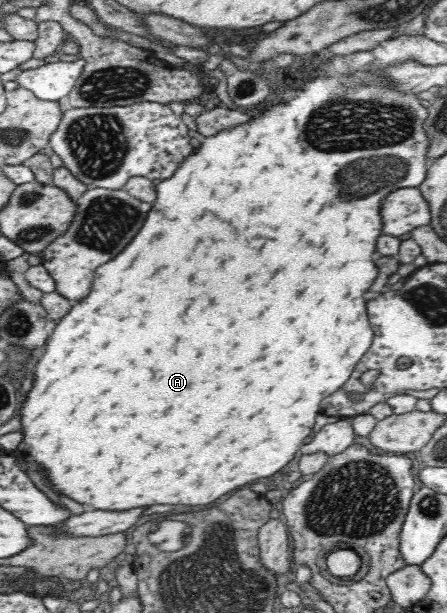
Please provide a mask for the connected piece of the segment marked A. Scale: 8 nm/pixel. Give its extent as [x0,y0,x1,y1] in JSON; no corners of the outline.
[16,68,431,512]

